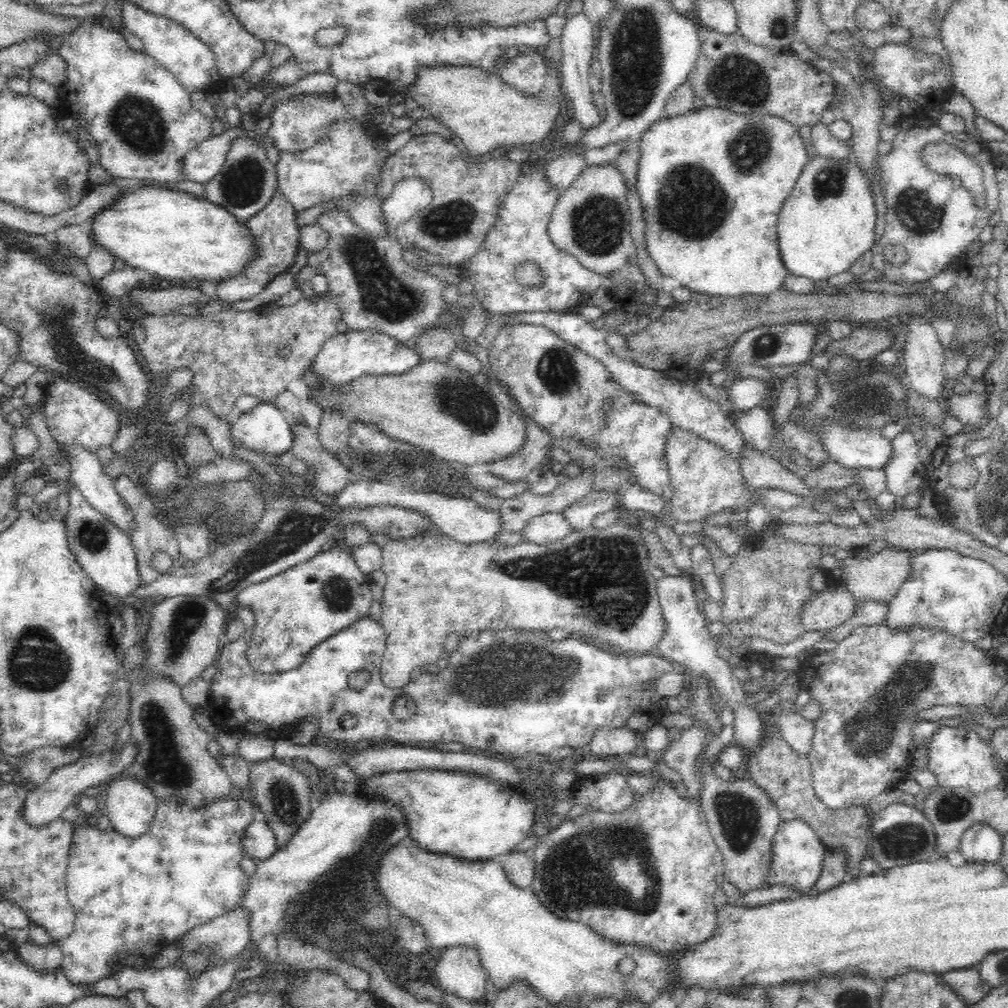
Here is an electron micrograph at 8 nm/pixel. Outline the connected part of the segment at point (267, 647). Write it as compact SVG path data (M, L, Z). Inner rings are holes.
M339 540L333 542L328 550L320 550L320 552L312 556L312 558L308 558L308 560L304 560L304 562L301 562L296 566L292 566L292 568L284 570L284 572L280 572L280 574L274 574L270 576L270 578L266 578L260 582L252 582L252 584L248 584L248 586L244 587L244 590L241 590L238 594L236 594L235 604L240 607L249 607L255 617L252 634L247 646L247 657L250 666L252 669L261 673L283 673L287 670L294 670L297 666L303 664L308 653L310 653L316 645L324 642L324 640L330 638L333 634L340 632L340 630L344 630L344 628L351 625L352 622L356 622L356 620L360 620L364 616L369 615L372 600L373 596L370 590L370 585L368 584L367 576L359 569L353 555L345 549Z

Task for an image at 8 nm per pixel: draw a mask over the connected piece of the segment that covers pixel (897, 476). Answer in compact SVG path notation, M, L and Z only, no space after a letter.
M905 428L891 441L896 458L883 470L886 475L885 485L889 492L903 499L917 491L924 480L919 468L922 446L914 439L914 434Z

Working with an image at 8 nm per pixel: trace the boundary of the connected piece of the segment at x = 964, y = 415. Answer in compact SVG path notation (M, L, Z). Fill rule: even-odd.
M968 392L948 397L949 415L955 416L965 426L983 421L987 417L988 393Z

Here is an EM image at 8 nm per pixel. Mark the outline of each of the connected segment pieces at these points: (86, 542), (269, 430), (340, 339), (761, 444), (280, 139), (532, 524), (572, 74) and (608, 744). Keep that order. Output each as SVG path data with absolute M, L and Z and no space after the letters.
M76 488L70 490L70 510L64 519L68 546L84 572L114 597L130 596L142 585L139 562L129 535L107 516L96 510Z
M274 399L271 402L260 401L258 406L249 412L237 414L229 430L232 442L237 440L260 454L281 454L292 448L294 426L284 419Z
M349 330L344 334L334 334L324 342L319 354L312 363L313 371L321 384L338 386L348 383L349 379L358 378L362 374L402 374L417 366L420 359L420 348L406 346L400 340L382 331L374 330Z
M754 406L751 410L737 412L732 416L732 424L759 450L768 449L772 438L770 411L764 406Z
M303 94L300 99L286 99L274 104L274 108L268 115L271 116L272 125L267 134L273 138L279 150L298 153L306 151L320 140L320 137L325 134L325 128L329 126L330 119L344 119L344 116L350 114L348 114L344 103L335 97L329 97L327 94Z
M547 512L529 518L523 528L523 540L548 543L564 538L571 531L568 519L562 513Z
M578 13L571 16L562 28L560 35L562 45L562 61L559 71L561 77L561 88L566 98L572 100L574 107L575 120L588 130L598 128L602 118L598 115L599 109L594 104L593 90L589 83L588 64L593 59L595 52L595 27L584 16Z
M624 727L623 729L600 729L596 732L592 742L590 742L590 752L596 757L600 756L604 758L609 754L612 756L625 755L635 751L641 751L642 736L637 737L636 731L630 729L630 727Z

